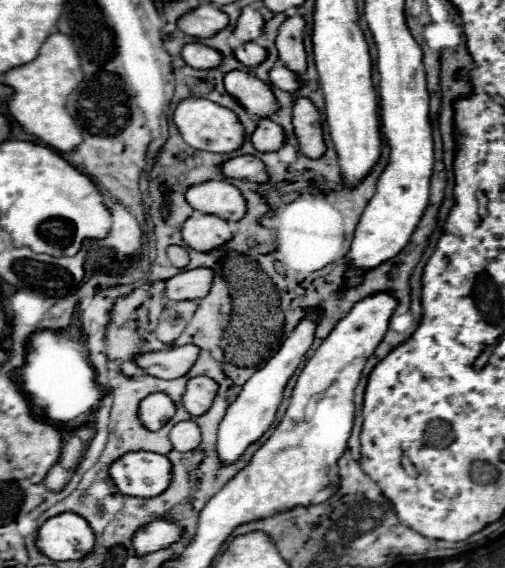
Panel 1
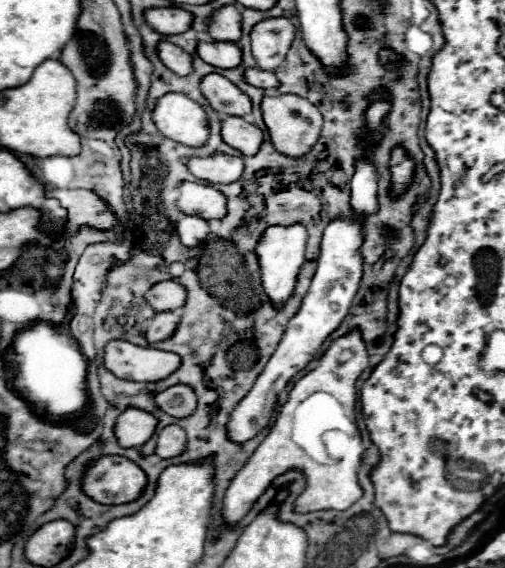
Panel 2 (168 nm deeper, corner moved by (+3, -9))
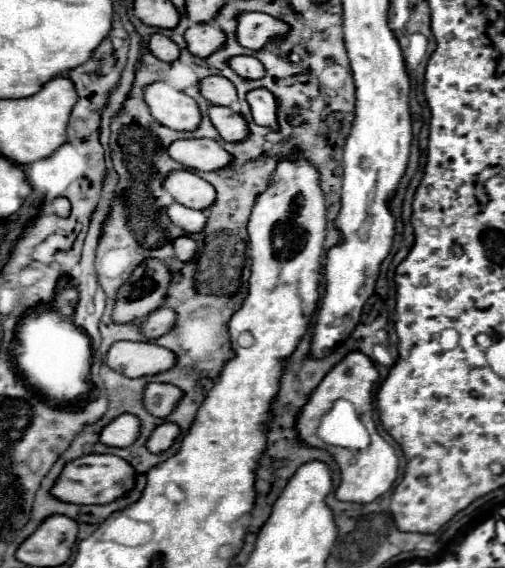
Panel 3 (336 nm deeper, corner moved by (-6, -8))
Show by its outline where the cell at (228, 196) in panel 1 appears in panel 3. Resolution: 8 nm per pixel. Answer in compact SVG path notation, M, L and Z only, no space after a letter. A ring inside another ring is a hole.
M174 171L164 185L166 191L184 207L202 211L216 203L216 189L194 171Z

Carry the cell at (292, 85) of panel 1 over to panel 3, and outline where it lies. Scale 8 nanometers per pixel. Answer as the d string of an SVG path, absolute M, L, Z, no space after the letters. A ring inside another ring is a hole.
M234 57L230 59L230 67L244 79L262 79L266 75L264 65L256 57Z

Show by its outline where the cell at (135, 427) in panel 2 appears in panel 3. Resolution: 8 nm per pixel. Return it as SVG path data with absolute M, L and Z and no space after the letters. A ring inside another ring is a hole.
M124 413L116 417L108 427L102 431L102 443L110 447L130 447L140 435L140 421L138 417Z

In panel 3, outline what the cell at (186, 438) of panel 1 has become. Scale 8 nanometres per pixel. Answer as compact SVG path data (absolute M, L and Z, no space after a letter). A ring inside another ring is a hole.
M162 423L158 425L158 429L150 435L146 447L150 453L164 453L166 449L170 449L170 445L174 443L174 439L180 435L180 427L176 423Z

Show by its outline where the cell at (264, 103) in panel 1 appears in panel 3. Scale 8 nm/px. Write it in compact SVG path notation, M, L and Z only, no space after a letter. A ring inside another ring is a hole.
M212 75L212 77L202 79L200 81L200 93L212 105L230 107L234 101L238 101L238 93L236 93L234 83L222 75Z

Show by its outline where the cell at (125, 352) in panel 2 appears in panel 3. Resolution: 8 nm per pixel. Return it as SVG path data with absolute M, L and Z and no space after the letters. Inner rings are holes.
M116 341L106 355L106 365L124 377L146 377L172 369L176 359L174 351L156 343Z

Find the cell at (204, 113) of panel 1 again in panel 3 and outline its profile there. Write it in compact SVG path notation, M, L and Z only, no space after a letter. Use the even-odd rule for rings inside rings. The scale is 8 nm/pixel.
M152 83L146 87L146 103L152 117L174 131L196 131L202 121L198 103L168 83Z

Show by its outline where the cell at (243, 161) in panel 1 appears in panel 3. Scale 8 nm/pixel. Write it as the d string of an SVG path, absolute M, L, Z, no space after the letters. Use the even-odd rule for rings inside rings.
M180 139L170 145L168 155L194 171L218 171L234 163L234 157L212 139Z

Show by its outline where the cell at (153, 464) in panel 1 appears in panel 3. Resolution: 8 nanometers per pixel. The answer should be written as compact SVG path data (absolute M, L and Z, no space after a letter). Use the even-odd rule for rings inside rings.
M84 455L80 459L74 459L70 465L64 467L62 475L58 477L52 493L68 503L78 503L78 505L102 505L102 503L112 503L126 493L134 489L136 481L136 471L134 467L124 461L122 457L116 455Z

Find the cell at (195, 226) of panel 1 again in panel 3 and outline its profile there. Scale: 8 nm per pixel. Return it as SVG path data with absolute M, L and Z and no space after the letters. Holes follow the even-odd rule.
M172 203L168 207L168 215L170 215L172 223L178 225L180 229L184 229L186 233L200 233L206 227L206 221L208 221L202 211L188 209L188 207L178 205L178 203Z

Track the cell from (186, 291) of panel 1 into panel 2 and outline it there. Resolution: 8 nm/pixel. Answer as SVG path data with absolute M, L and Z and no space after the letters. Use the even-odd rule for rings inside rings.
M165 280L165 282L153 284L149 288L149 292L145 294L145 300L155 312L165 312L165 310L183 308L185 296L187 296L187 292L185 292L185 288L181 284Z

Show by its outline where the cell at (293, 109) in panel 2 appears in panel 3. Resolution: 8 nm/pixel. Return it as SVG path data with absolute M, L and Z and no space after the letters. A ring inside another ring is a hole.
M254 89L246 95L250 107L252 107L252 115L254 115L254 123L270 127L272 131L278 131L278 99L268 91L268 89Z

